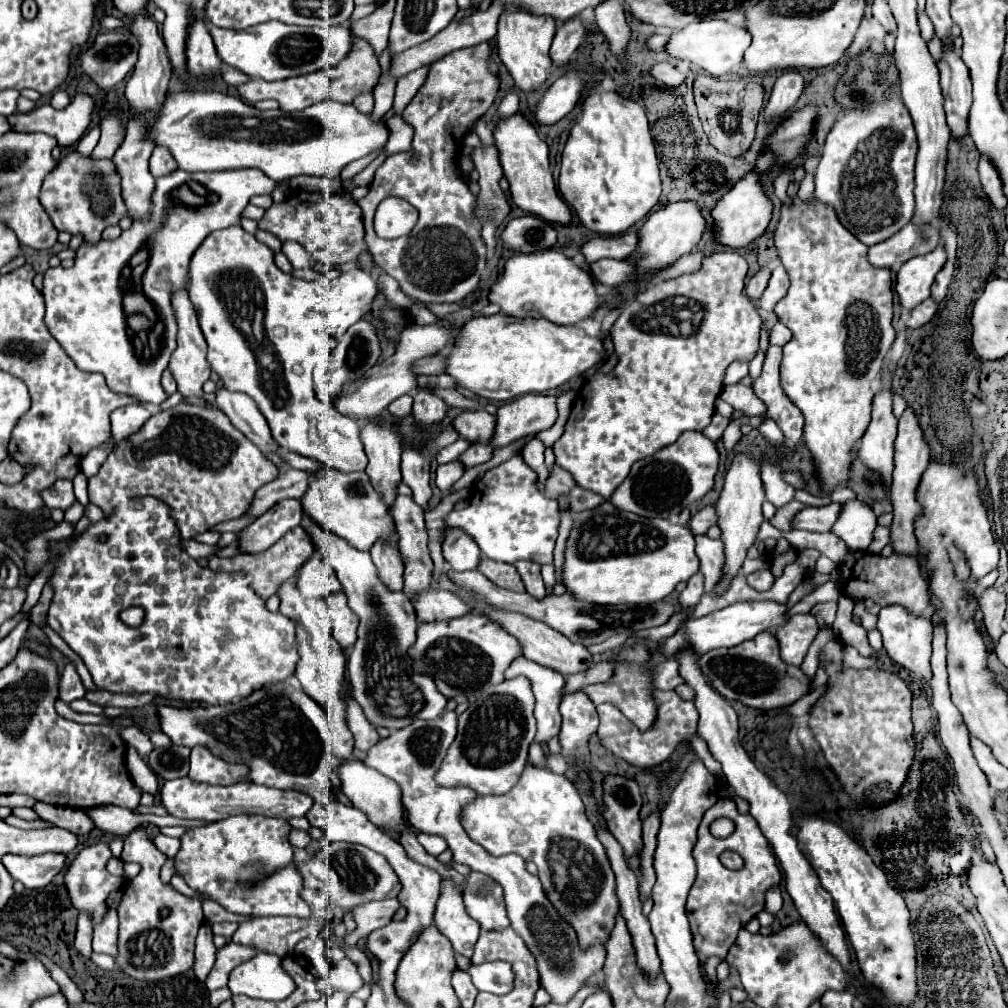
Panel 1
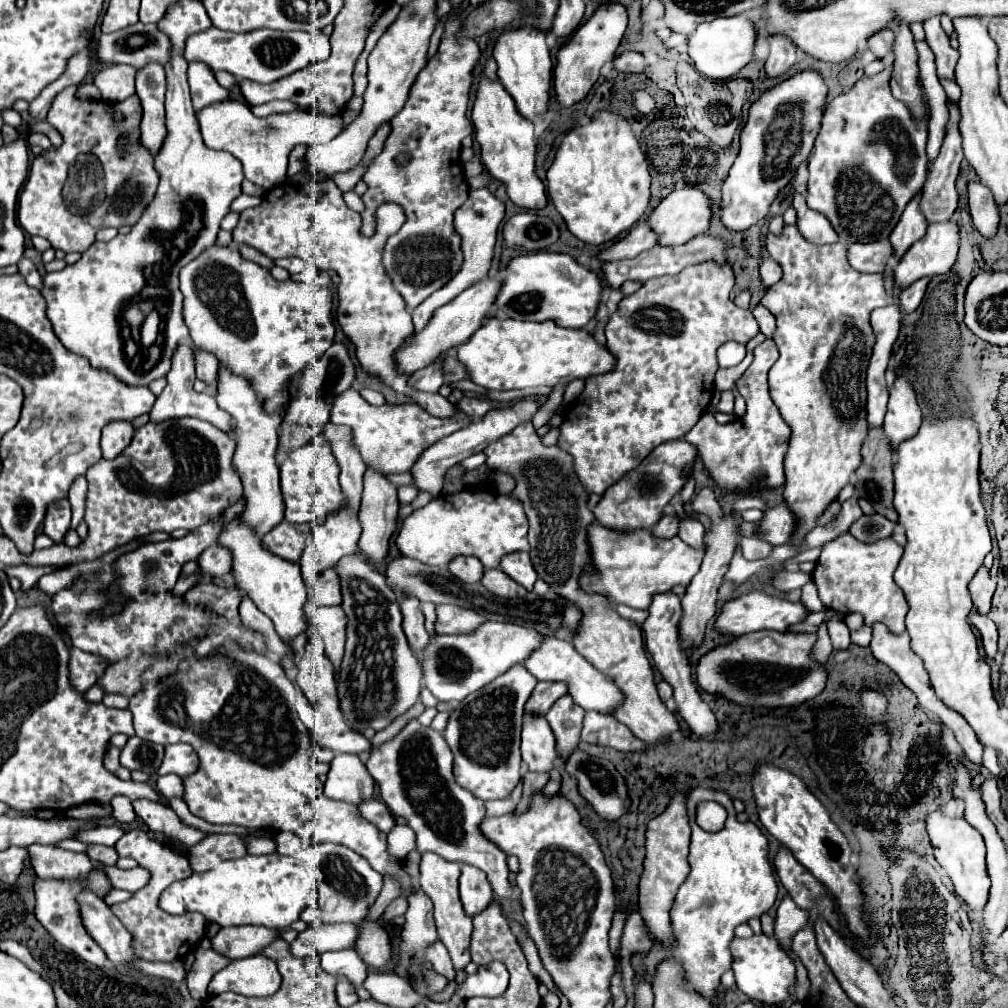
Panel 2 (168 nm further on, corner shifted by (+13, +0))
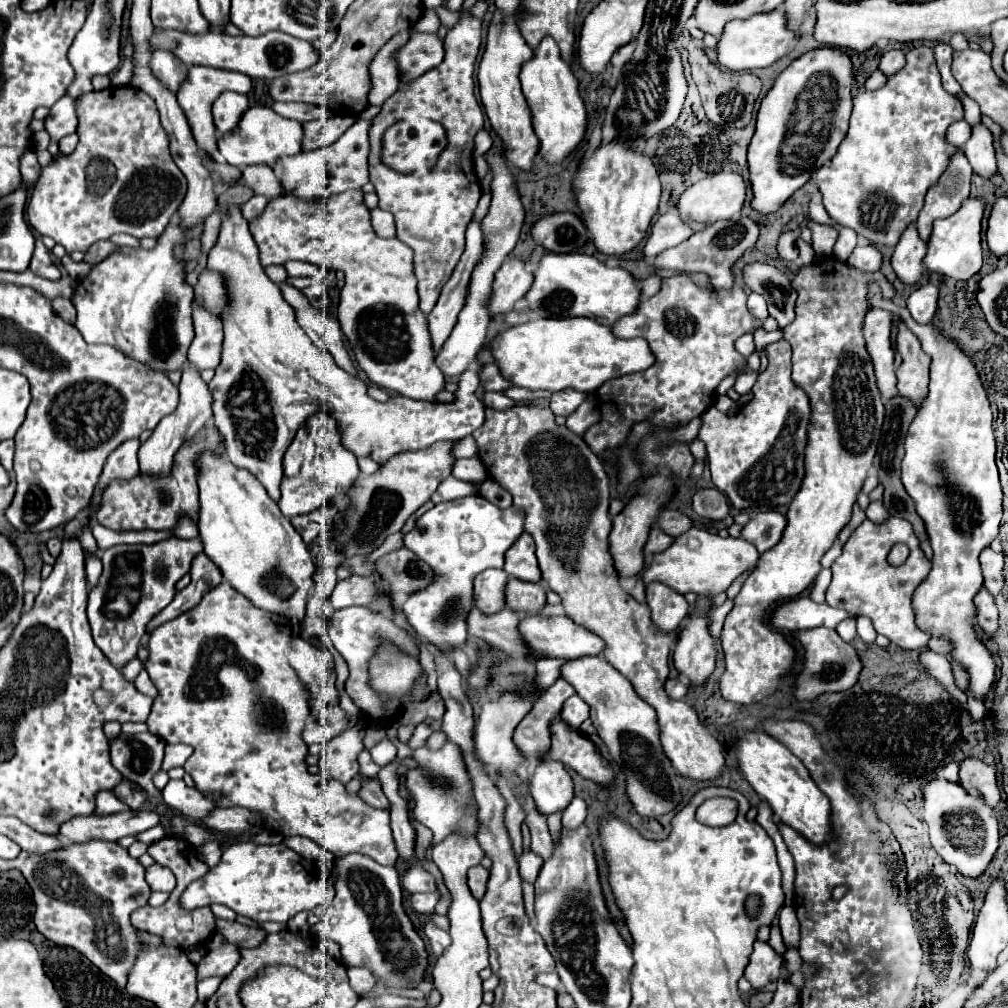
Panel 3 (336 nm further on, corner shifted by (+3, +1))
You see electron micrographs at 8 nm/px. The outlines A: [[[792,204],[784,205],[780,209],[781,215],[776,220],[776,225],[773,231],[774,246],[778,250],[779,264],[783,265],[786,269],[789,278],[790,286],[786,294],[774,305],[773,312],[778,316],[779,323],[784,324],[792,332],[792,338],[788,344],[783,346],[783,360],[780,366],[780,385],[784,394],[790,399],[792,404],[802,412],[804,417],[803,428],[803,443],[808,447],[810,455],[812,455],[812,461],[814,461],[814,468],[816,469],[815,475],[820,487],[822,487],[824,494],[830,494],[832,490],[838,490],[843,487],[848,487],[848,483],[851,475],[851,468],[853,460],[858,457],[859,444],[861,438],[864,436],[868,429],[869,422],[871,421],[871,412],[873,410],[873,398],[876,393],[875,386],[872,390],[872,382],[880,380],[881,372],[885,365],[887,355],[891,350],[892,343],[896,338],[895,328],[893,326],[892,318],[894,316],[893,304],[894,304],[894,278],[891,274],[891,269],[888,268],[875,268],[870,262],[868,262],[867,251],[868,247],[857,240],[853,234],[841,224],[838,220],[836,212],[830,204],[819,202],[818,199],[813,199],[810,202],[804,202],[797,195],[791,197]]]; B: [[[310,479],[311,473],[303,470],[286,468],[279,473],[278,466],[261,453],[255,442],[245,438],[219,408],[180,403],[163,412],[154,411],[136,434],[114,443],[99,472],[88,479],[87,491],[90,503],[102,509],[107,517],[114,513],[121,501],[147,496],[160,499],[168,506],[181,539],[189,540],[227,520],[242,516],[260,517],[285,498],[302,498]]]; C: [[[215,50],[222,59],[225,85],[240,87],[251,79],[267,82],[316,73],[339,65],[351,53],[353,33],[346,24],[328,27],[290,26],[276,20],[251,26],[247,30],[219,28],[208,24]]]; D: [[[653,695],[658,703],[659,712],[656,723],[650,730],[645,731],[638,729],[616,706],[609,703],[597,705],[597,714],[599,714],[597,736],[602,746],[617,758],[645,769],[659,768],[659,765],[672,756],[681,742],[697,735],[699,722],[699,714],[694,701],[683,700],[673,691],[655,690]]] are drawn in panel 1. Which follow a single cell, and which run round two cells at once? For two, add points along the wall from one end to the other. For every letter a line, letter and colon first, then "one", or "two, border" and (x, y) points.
A: one
B: two, border (279, 473), (253, 494), (250, 505), (243, 515)
C: two, border (224, 66), (240, 69), (251, 78)
D: one

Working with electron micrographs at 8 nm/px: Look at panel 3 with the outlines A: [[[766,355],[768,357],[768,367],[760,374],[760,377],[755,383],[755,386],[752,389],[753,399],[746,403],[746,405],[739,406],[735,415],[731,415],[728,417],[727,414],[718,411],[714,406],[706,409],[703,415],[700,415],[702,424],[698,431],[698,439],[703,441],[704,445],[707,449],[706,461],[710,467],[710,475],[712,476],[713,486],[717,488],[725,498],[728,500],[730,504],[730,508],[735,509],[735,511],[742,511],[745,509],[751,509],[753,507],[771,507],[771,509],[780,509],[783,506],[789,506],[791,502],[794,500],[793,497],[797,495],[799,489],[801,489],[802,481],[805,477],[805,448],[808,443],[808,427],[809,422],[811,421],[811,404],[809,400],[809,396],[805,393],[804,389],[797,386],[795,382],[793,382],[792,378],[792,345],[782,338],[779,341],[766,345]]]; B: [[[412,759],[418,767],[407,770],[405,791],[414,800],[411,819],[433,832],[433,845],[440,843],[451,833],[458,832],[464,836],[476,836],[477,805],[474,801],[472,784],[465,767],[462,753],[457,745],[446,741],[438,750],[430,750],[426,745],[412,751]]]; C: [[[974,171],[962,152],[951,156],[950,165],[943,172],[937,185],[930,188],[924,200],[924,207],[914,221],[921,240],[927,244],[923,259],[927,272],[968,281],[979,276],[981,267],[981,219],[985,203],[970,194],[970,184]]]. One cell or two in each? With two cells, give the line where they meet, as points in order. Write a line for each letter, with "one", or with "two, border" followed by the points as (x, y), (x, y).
A: one
B: one
C: two, border (971, 195), (956, 211), (948, 216), (937, 218), (933, 222), (927, 244)

